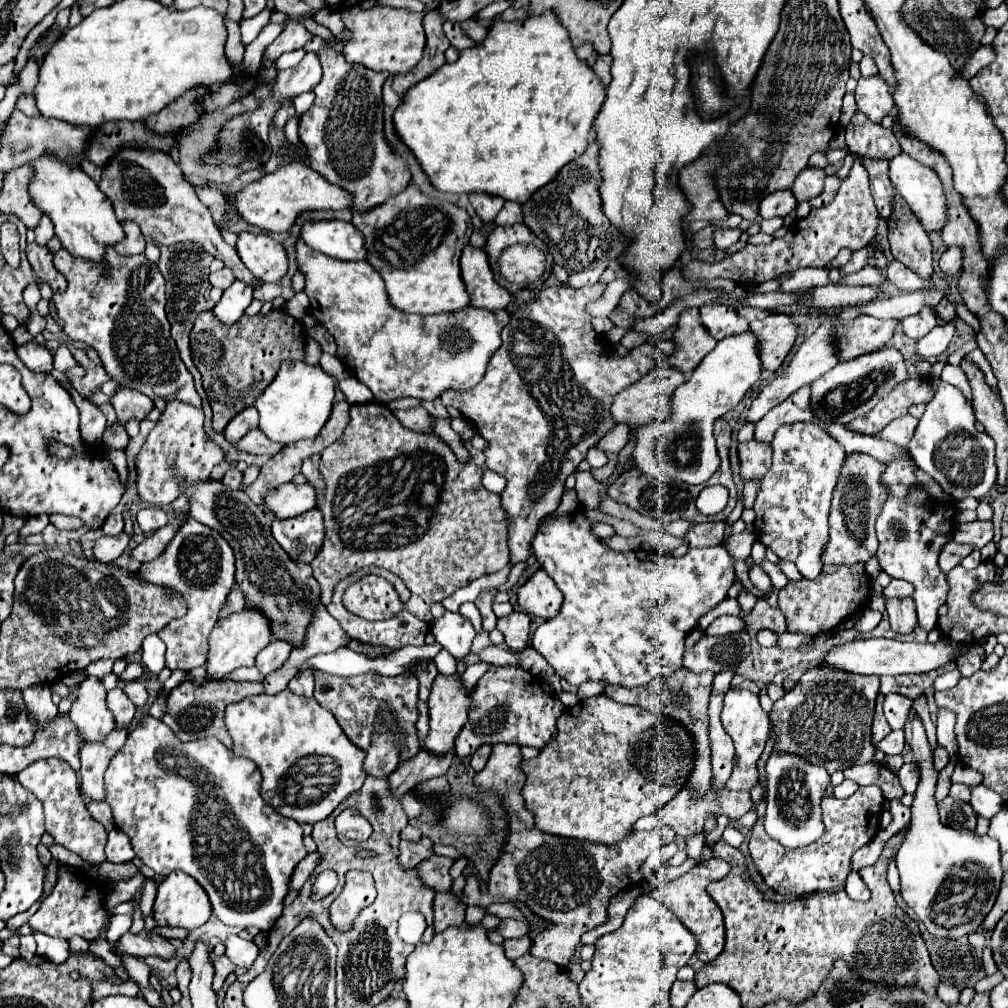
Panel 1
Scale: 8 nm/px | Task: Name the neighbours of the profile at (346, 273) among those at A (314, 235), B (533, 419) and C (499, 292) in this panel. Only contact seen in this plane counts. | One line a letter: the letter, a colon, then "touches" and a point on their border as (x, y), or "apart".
A: touches (328, 255)
B: touches (485, 366)
C: touches (488, 308)

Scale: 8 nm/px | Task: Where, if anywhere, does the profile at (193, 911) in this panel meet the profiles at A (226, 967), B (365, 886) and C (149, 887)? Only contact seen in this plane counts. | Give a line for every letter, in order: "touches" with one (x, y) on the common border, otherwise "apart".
A: apart
B: apart
C: touches (154, 900)

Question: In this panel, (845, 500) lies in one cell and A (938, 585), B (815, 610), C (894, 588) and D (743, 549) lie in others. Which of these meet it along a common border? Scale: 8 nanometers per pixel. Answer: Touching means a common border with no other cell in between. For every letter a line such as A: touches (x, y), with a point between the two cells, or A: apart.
A: touches (881, 507)
B: touches (844, 563)
C: apart
D: apart

